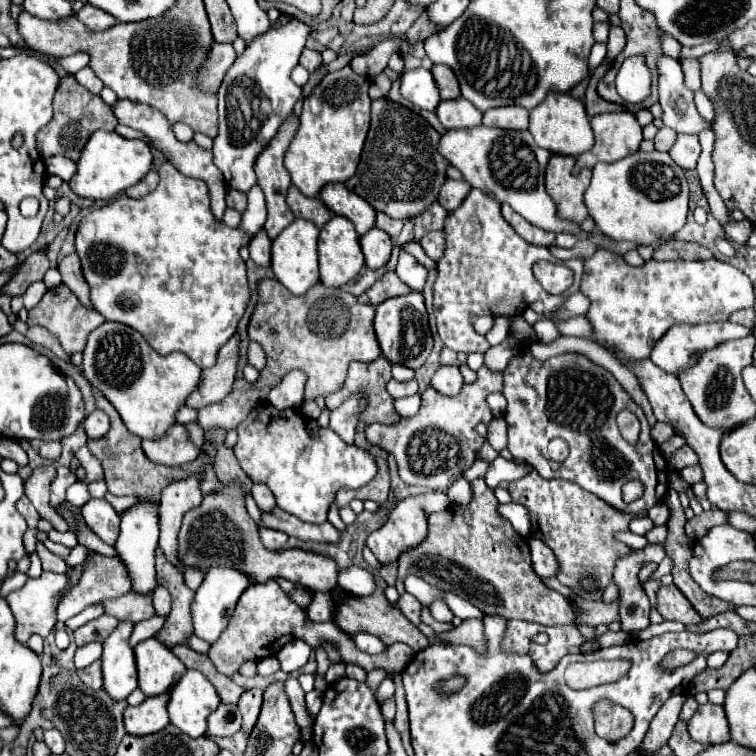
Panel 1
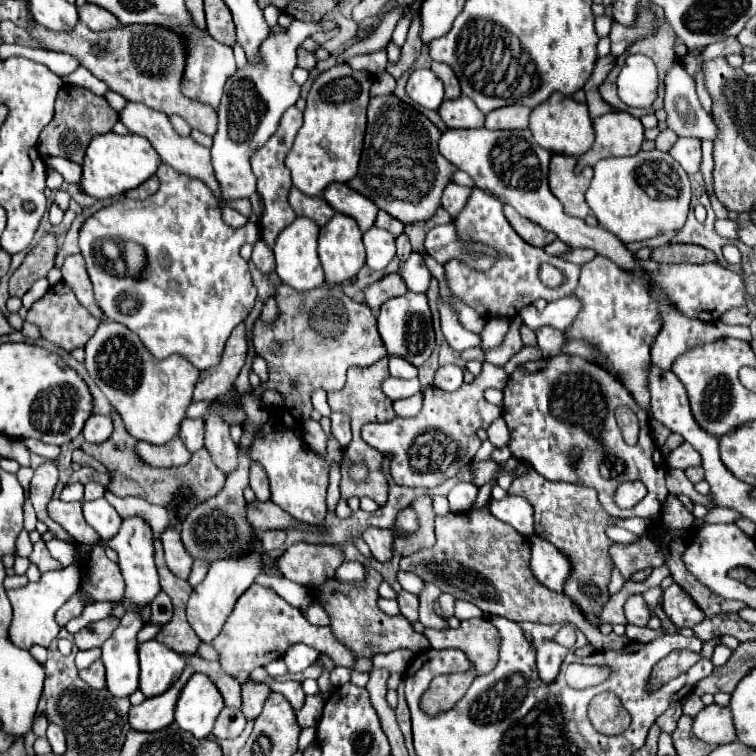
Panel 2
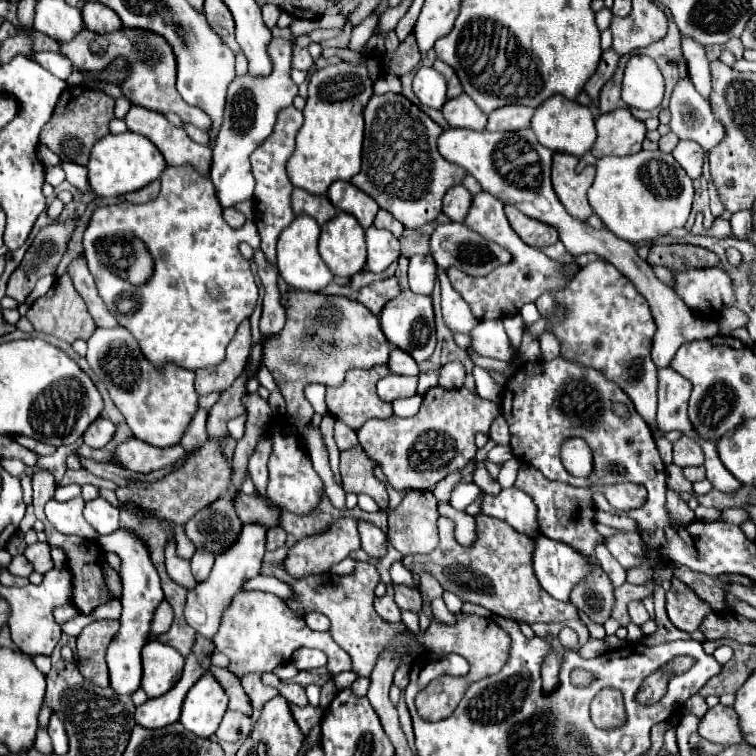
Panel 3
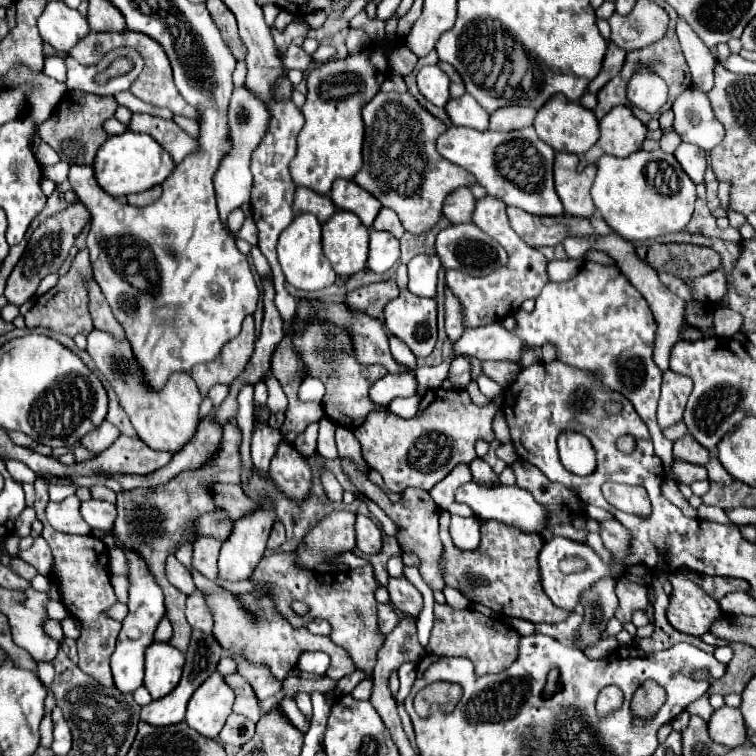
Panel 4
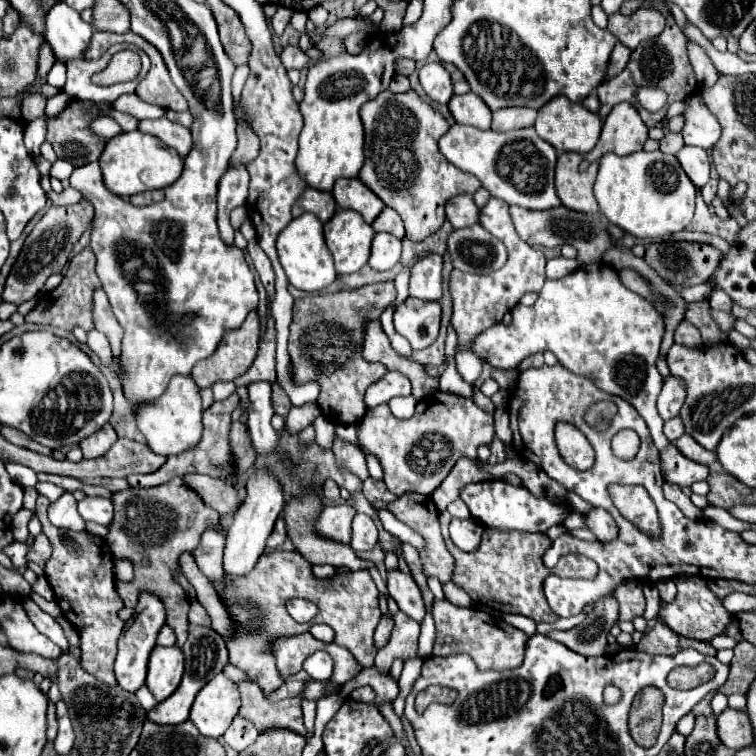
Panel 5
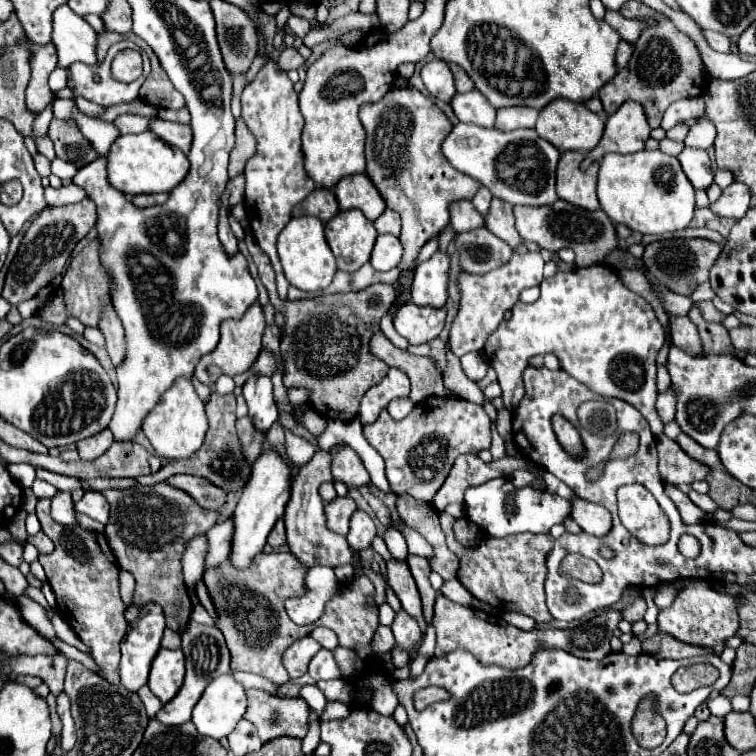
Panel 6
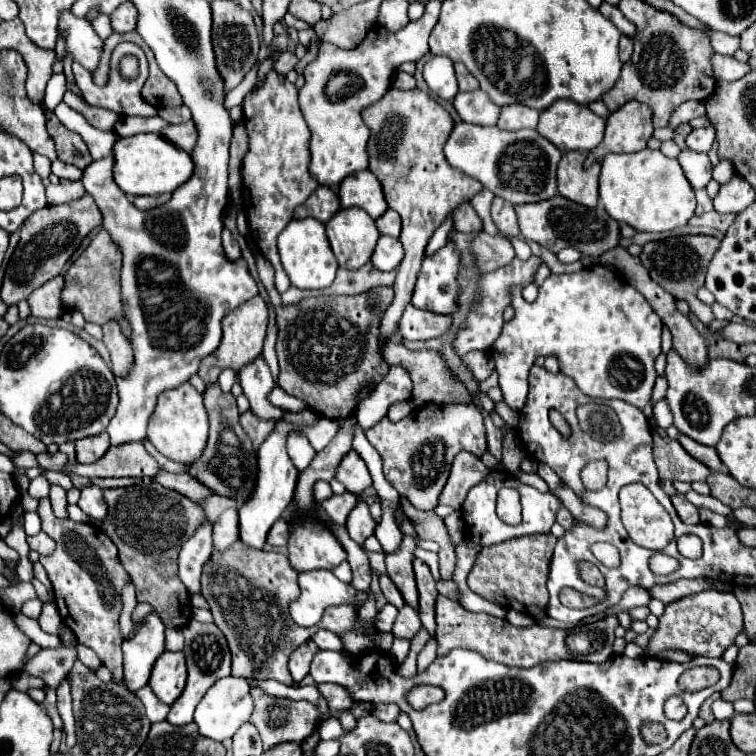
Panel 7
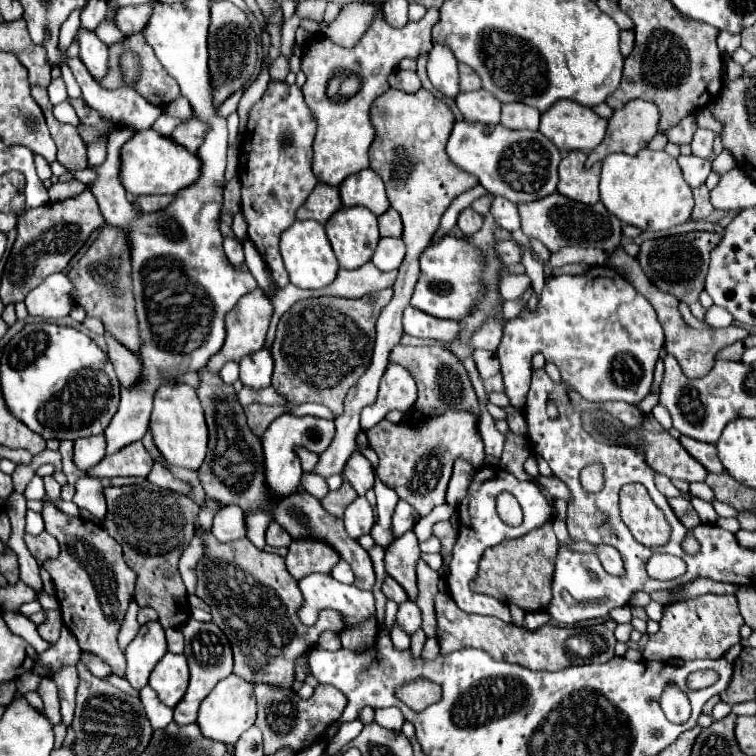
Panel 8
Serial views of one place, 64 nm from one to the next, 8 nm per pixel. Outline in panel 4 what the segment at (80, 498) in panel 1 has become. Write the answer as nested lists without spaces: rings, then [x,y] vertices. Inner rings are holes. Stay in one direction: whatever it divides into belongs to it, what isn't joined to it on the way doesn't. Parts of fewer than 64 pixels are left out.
[[[52,484],[50,486],[50,500],[52,502],[60,502],[68,496],[74,496],[78,490],[78,486],[58,486],[58,484]]]

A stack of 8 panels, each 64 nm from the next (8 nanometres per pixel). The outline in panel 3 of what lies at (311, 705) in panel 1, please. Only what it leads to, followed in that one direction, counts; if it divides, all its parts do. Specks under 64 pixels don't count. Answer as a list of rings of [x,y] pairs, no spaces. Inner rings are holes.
[[[311,704],[305,707],[292,706],[292,716],[304,734],[310,732],[312,727],[321,720],[323,714],[324,710],[321,707],[314,707]]]

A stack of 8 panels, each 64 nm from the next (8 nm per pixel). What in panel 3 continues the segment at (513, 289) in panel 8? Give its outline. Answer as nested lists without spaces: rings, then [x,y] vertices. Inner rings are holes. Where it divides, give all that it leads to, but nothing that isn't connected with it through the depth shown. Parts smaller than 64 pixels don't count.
[[[596,260],[596,262],[582,266],[576,272],[576,276],[572,278],[570,286],[566,286],[566,290],[560,290],[558,294],[542,294],[536,300],[535,305],[538,306],[538,312],[542,314],[542,318],[546,318],[554,310],[554,304],[558,304],[558,302],[562,302],[568,308],[566,320],[554,328],[550,328],[544,320],[540,320],[534,326],[530,326],[530,332],[534,336],[540,336],[544,330],[552,330],[562,344],[562,352],[560,352],[562,358],[576,360],[576,362],[582,362],[584,366],[596,368],[606,378],[616,382],[630,396],[630,400],[636,406],[636,412],[654,430],[656,428],[656,366],[650,358],[650,348],[652,348],[652,336],[656,332],[656,324],[650,314],[648,300],[634,288],[634,284],[628,278],[624,278],[618,272],[616,266],[612,266],[610,262],[604,262],[604,260]],[[501,319],[484,320],[480,322],[470,336],[474,338],[472,348],[482,354],[502,361],[509,361],[514,356],[514,350],[510,348],[508,336]],[[439,369],[427,372],[419,373],[417,393],[424,395],[430,388],[438,386]],[[656,438],[656,448],[664,460],[664,464],[672,464],[672,444],[666,438]]]

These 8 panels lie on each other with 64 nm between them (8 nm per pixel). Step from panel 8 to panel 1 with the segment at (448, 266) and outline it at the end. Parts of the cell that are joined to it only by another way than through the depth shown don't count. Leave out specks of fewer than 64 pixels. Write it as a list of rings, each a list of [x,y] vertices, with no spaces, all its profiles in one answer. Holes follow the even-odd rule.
[[[400,252],[400,258],[398,258],[398,266],[396,266],[396,274],[398,278],[408,284],[412,290],[418,290],[422,292],[424,284],[426,284],[426,274],[428,270],[410,254],[406,252]]]

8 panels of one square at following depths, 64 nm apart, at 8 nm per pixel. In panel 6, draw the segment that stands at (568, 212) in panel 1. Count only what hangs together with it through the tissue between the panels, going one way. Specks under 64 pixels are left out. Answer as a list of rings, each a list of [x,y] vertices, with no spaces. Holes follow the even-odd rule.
[[[564,152],[558,162],[558,172],[556,172],[556,194],[560,200],[570,202],[574,206],[580,206],[584,210],[598,210],[598,198],[596,194],[599,163],[593,162],[590,170],[580,170],[580,162],[584,160],[582,152]]]

